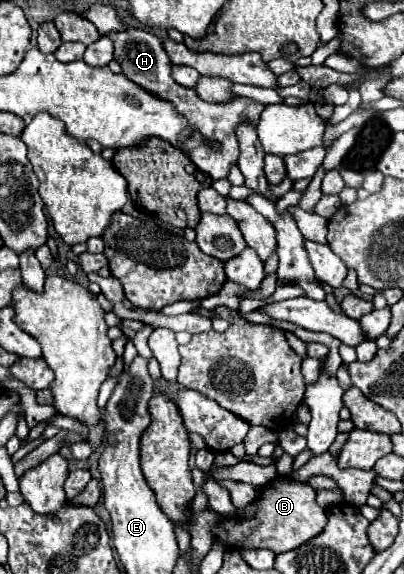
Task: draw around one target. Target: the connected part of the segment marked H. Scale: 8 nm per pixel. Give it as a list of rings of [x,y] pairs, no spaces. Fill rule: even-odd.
[[[130,27],[128,31],[116,33],[116,35],[108,35],[114,41],[114,59],[122,65],[124,75],[134,81],[136,85],[140,85],[142,89],[146,89],[148,93],[172,103],[176,107],[176,111],[180,115],[184,115],[188,119],[188,127],[180,133],[180,139],[186,141],[188,137],[192,137],[192,133],[200,133],[202,137],[208,139],[210,145],[198,145],[196,149],[190,151],[190,159],[202,169],[206,171],[214,181],[216,179],[224,179],[230,173],[230,167],[238,163],[238,139],[236,139],[236,127],[242,121],[248,121],[252,125],[258,125],[260,113],[264,111],[264,103],[258,103],[250,97],[234,97],[226,103],[208,103],[202,101],[198,97],[198,93],[194,89],[188,89],[180,83],[176,83],[172,79],[172,65],[170,59],[160,43],[160,39],[148,31],[142,29],[134,29]]]

